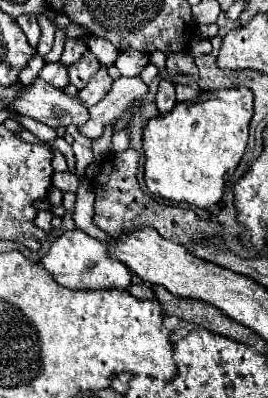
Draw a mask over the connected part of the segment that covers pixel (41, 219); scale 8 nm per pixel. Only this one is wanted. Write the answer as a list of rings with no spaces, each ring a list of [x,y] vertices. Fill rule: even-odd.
[[[42,210],[38,212],[34,222],[45,232],[50,232],[52,230],[51,221],[53,218],[54,214],[52,212]]]

